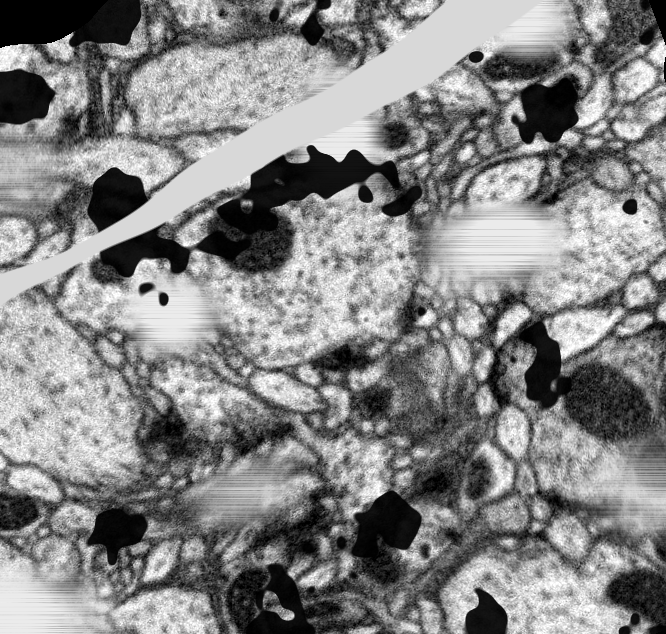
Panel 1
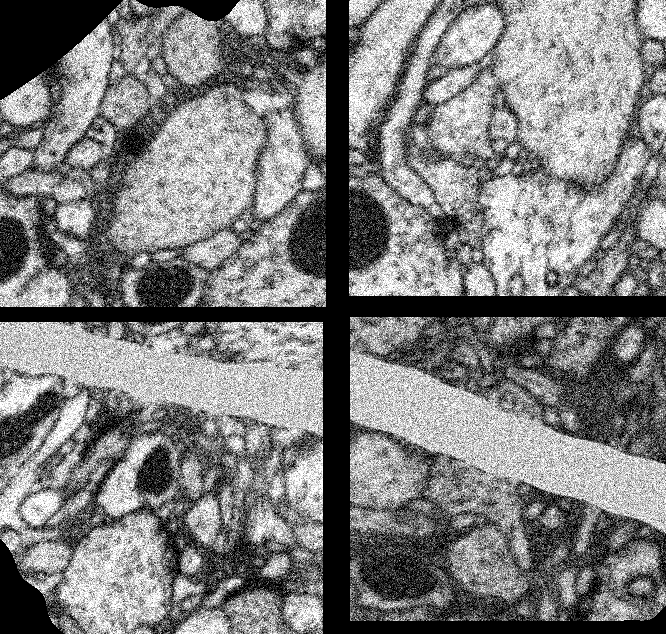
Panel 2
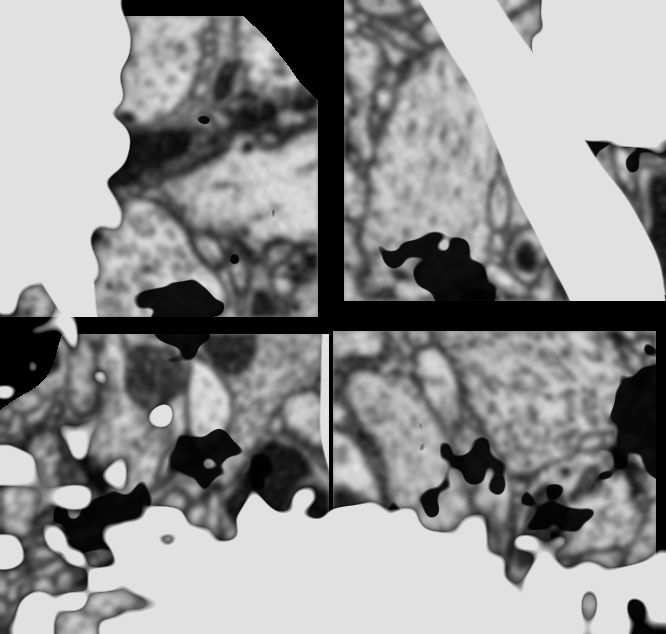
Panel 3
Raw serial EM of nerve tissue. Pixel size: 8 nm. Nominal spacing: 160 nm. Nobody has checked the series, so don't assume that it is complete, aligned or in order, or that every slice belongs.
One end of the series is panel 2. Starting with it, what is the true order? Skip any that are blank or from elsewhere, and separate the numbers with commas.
2, 1, 3

